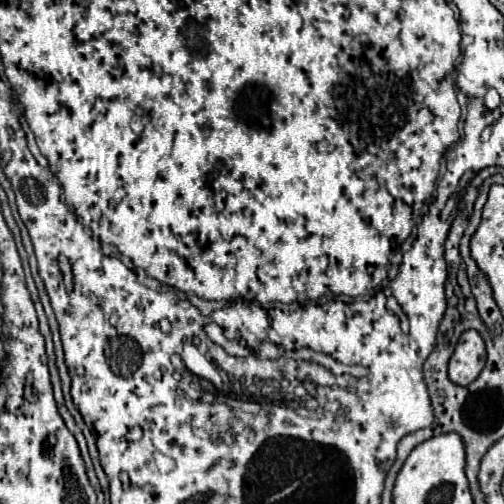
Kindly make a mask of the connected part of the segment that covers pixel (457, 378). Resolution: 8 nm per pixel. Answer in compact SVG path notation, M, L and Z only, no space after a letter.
M466 330L450 358L448 376L454 384L468 386L478 378L486 364L486 344L476 330Z

